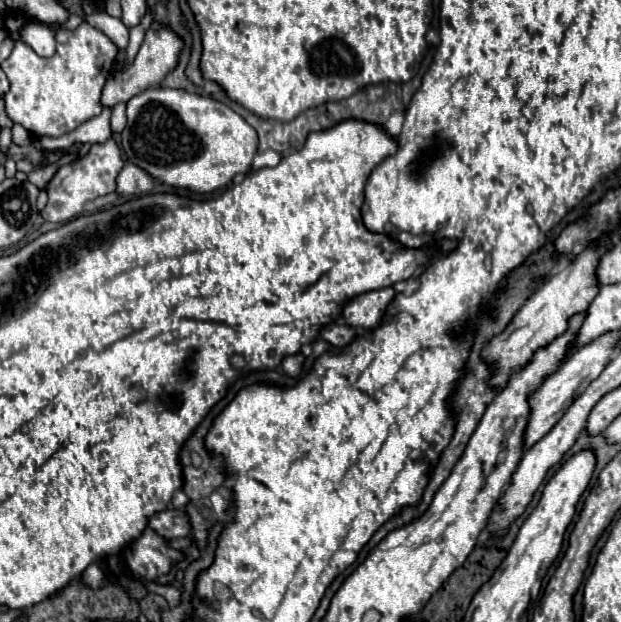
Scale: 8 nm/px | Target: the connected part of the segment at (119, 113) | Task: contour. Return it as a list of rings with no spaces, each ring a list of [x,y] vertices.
[[[120,102],[118,106],[114,106],[114,110],[112,110],[112,132],[120,132],[126,126],[126,114],[124,114],[124,110],[126,110],[124,102]]]

